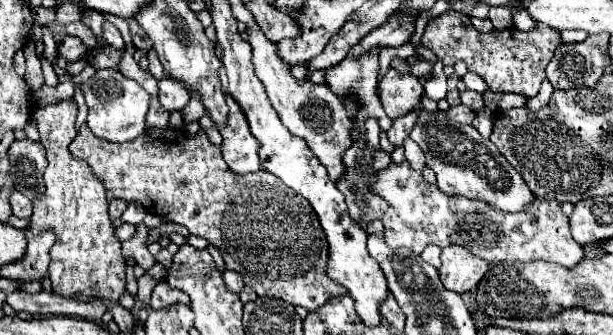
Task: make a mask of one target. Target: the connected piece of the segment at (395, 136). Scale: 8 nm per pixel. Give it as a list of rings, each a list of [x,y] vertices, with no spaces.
[[[410,112],[410,114],[402,116],[402,118],[396,118],[394,124],[392,124],[392,128],[386,132],[390,144],[392,144],[394,148],[402,146],[402,142],[408,138],[408,130],[412,130],[414,124],[416,124],[416,114],[414,114],[414,112]]]

